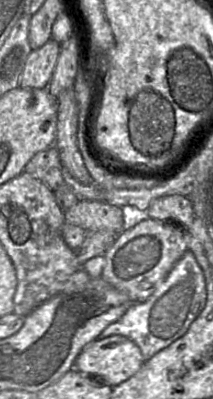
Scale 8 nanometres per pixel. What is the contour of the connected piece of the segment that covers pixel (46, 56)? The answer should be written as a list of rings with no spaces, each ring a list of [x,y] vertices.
[[[50,39],[42,47],[32,50],[20,77],[22,88],[47,88],[60,53],[60,44]]]

